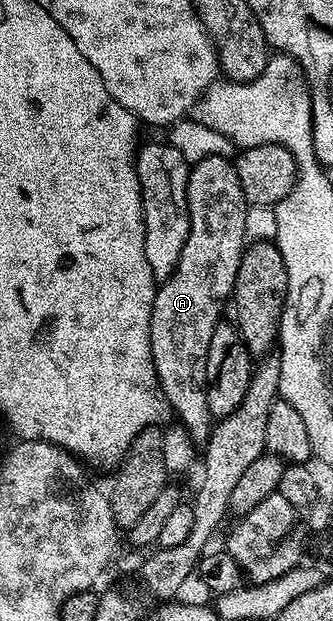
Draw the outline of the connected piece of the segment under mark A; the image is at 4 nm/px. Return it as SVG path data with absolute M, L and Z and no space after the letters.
M208 155L190 166L187 181L187 203L191 228L185 245L179 255L176 269L166 282L157 288L155 304L151 317L151 349L154 350L155 369L162 380L166 392L165 402L171 405L174 416L181 422L197 449L209 443L210 429L215 419L210 403L207 401L205 359L208 342L215 326L216 318L225 309L230 295L232 281L239 265L242 247L245 244L247 211L249 205L244 201L236 176L231 168L230 158Z

